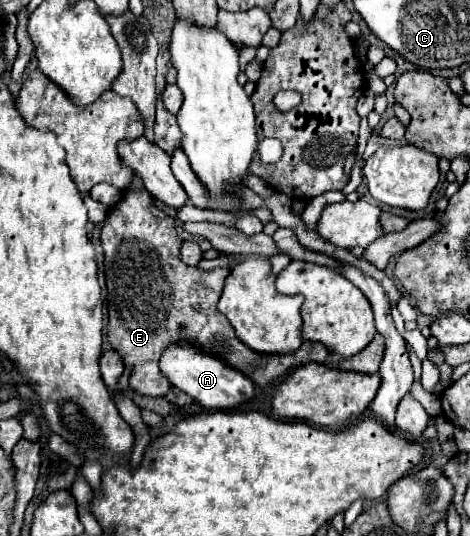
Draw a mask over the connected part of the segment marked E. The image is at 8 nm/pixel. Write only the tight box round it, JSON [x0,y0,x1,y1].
[101,191,327,397]

